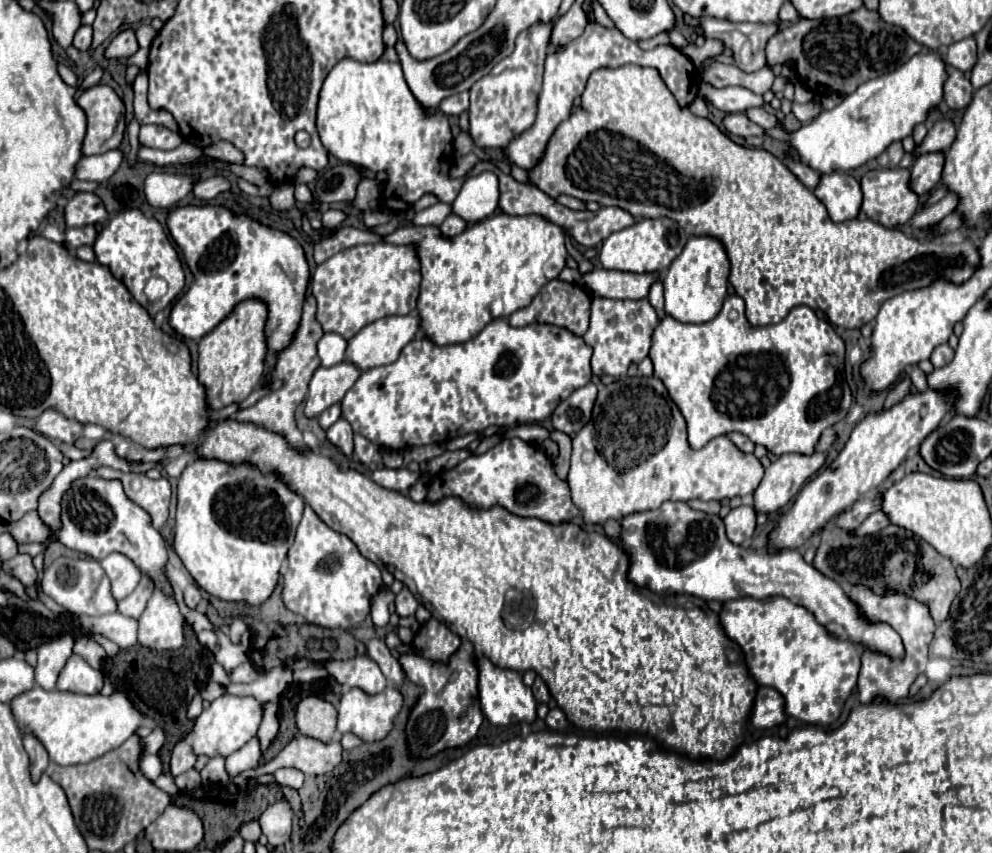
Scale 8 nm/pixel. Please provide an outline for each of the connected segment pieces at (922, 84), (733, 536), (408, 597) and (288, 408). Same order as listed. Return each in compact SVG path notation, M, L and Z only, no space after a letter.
M925 48L923 52L913 56L907 64L903 64L901 68L861 84L853 94L845 96L839 106L835 106L833 110L823 110L813 122L803 124L801 128L793 130L793 132L787 132L783 128L773 128L773 130L767 130L767 136L783 140L799 156L799 160L803 164L807 164L809 168L813 168L821 174L823 172L847 172L847 170L863 166L867 160L877 158L891 142L911 136L913 126L919 122L925 122L927 112L943 100L945 80L947 80L947 72L945 72L943 56L937 50Z
M739 506L735 510L731 510L725 518L723 518L725 530L727 530L727 538L733 544L747 544L753 536L755 530L755 510L751 506Z
M403 588L399 594L397 594L397 598L395 598L395 612L399 614L399 618L405 618L405 616L413 616L415 614L415 610L417 610L417 600L415 600L415 596L407 590L407 588Z
M309 296L303 304L303 316L301 316L301 324L299 324L299 330L291 342L289 348L285 348L281 354L279 354L279 362L275 366L275 376L281 378L285 384L279 388L279 390L273 390L271 394L263 396L253 408L247 408L247 410L239 410L235 414L235 420L237 422L249 422L249 424L255 424L255 426L261 426L275 432L275 434L281 434L287 444L299 452L307 452L311 450L305 442L303 442L303 434L301 430L297 430L295 426L295 418L293 418L293 412L295 408L305 400L305 394L307 394L307 386L309 386L309 380L313 376L313 372L319 368L319 356L317 356L317 342L319 338L323 336L323 330L319 326L319 322L315 320L315 298Z

